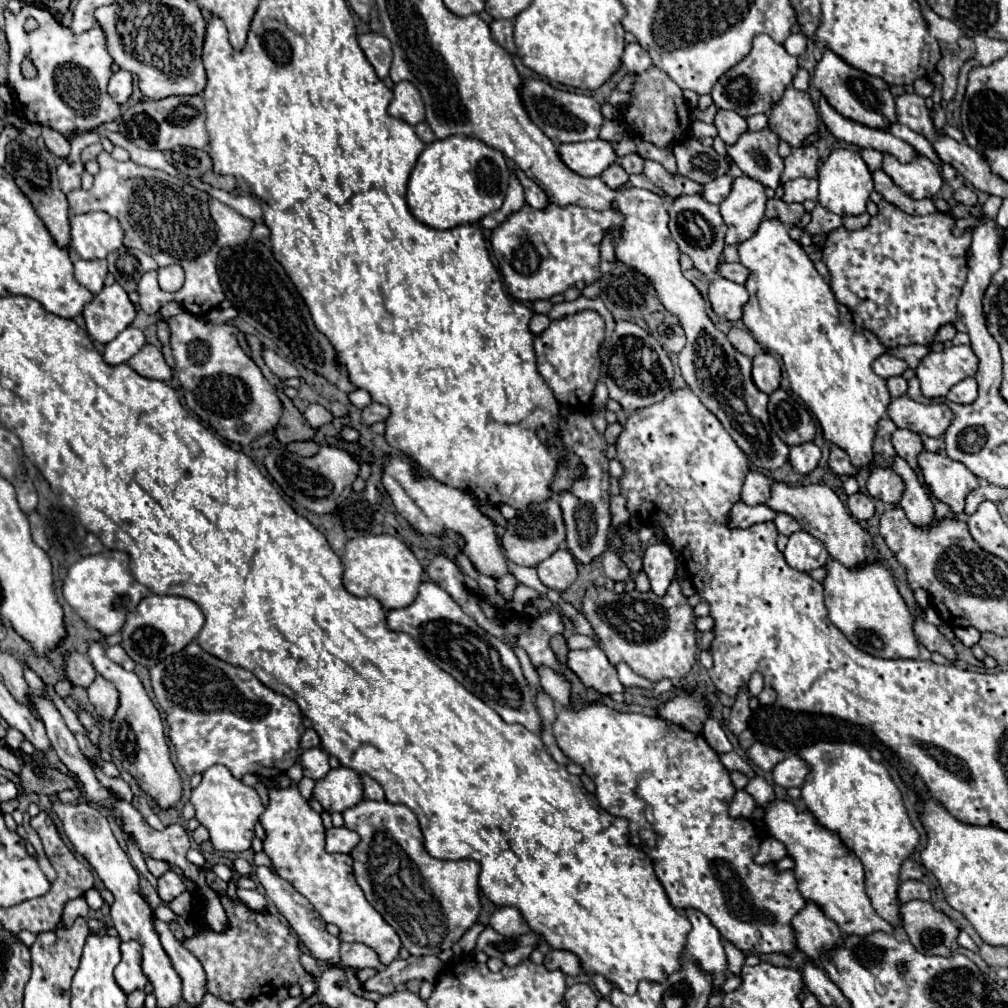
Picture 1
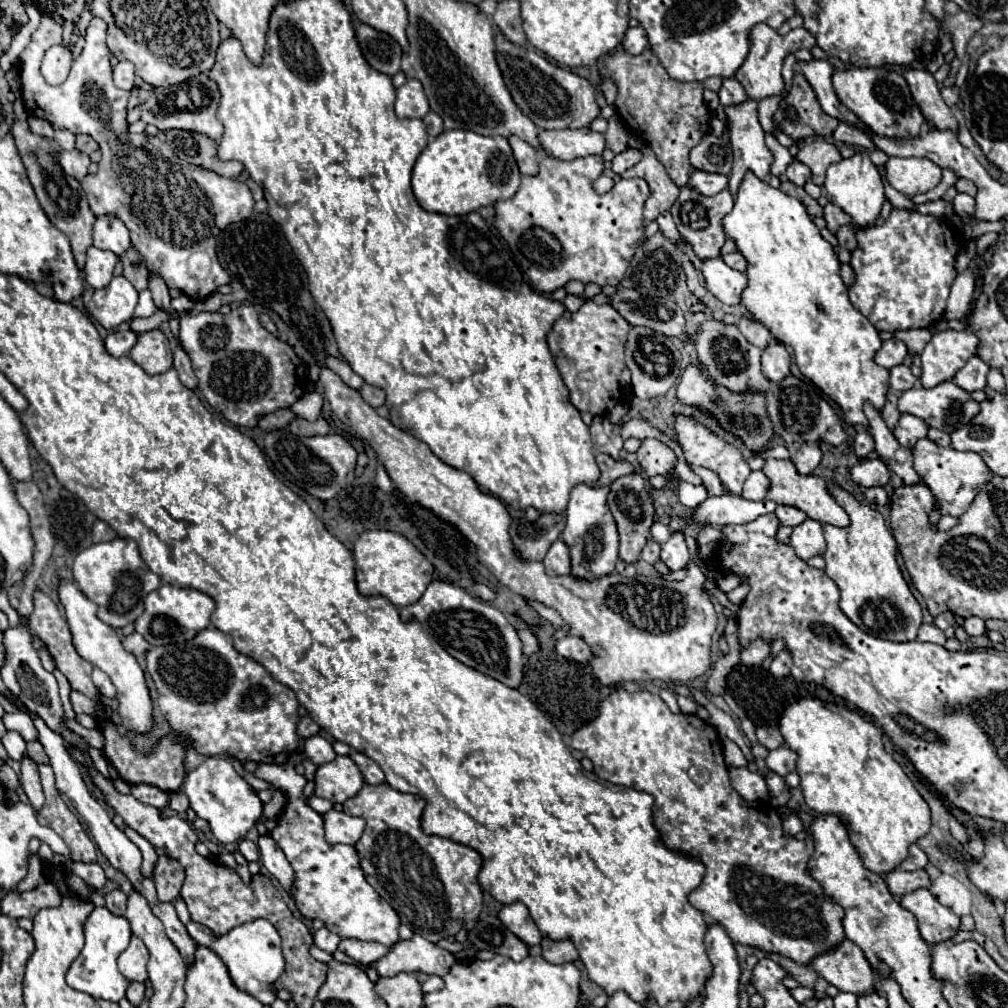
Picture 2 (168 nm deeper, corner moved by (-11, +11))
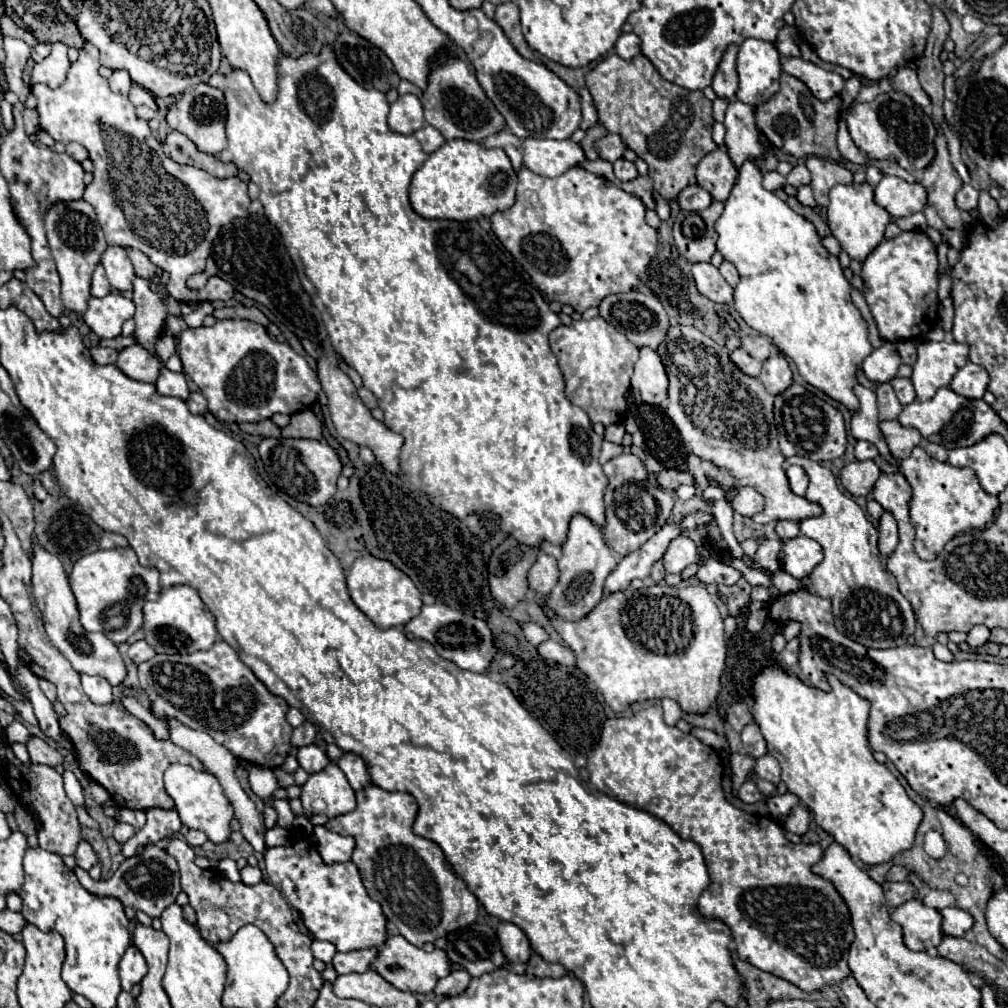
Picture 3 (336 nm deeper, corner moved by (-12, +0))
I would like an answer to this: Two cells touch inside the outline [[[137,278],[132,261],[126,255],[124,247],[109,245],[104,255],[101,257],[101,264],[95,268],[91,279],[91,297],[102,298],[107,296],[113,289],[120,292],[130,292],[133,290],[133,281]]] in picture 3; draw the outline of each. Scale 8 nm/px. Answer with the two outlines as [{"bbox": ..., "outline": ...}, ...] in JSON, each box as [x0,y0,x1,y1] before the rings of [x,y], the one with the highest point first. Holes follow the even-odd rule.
[{"bbox":[101,245,137,293],"outline":[[[109,245],[101,257],[101,263],[106,271],[111,289],[118,291],[118,293],[133,290],[133,281],[137,275],[124,247]]]},{"bbox":[91,263,111,298],"outline":[[[102,263],[95,268],[91,279],[91,297],[102,298],[111,291],[111,284]]]}]

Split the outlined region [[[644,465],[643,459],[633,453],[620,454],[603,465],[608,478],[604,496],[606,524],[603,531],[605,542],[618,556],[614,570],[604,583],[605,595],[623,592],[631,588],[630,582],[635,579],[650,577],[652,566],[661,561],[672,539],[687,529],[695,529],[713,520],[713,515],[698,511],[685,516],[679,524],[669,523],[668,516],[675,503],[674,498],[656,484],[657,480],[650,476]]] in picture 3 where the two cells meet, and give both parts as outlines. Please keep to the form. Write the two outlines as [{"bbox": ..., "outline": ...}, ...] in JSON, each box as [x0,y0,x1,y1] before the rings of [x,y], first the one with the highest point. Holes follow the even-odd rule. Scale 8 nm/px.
[{"bbox":[603,453,675,558],"outline":[[[633,453],[620,454],[603,465],[608,478],[604,496],[606,524],[603,531],[605,542],[618,558],[638,550],[663,525],[669,523],[668,516],[675,503],[674,498],[656,484],[657,480],[650,476],[644,465],[643,459]]]},{"bbox":[604,511,713,595],"outline":[[[698,511],[685,516],[679,524],[667,523],[663,525],[638,550],[618,558],[614,570],[610,572],[604,583],[605,595],[623,592],[631,588],[630,582],[635,579],[643,580],[650,577],[652,566],[661,561],[672,539],[687,529],[695,529],[699,525],[711,523],[711,520],[713,520],[713,515]]]}]

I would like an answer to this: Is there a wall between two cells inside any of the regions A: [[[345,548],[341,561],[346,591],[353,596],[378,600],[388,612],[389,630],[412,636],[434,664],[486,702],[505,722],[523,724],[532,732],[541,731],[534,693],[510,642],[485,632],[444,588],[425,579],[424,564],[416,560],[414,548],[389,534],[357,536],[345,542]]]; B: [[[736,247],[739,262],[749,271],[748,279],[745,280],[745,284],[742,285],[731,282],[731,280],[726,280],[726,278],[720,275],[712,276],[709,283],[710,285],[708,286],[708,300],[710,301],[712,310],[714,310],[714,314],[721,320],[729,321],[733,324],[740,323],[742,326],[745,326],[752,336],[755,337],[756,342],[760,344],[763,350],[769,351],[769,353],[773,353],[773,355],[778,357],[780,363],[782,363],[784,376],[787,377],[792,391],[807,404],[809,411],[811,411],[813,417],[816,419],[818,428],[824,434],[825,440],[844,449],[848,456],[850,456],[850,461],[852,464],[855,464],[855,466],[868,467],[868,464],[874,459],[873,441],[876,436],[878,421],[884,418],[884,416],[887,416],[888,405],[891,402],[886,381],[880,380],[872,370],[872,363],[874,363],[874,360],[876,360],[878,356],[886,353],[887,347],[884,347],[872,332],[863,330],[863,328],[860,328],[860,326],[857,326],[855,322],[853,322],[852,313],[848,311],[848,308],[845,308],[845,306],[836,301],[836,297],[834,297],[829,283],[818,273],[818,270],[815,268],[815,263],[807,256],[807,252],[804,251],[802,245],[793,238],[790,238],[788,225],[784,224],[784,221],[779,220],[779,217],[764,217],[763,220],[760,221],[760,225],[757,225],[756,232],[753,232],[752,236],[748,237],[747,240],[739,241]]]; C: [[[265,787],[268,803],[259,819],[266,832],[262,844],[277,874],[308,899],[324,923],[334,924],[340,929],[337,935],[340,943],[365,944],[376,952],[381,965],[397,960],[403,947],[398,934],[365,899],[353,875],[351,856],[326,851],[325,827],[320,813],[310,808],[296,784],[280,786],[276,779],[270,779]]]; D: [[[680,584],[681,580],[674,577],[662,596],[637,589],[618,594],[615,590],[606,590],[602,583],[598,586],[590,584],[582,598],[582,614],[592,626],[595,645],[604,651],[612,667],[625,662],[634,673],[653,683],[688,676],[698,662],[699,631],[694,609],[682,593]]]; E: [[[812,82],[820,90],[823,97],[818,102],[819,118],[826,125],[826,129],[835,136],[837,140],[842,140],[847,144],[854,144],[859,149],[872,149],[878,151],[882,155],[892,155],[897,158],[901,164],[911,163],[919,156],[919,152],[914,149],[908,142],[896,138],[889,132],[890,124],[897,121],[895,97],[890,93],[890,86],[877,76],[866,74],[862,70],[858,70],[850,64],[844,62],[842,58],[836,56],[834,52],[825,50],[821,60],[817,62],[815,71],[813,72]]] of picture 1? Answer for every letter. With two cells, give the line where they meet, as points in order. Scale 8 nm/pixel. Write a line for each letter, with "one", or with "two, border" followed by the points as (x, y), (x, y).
A: two, border (424, 578), (418, 584), (417, 595), (412, 603), (387, 611)
B: two, border (743, 285), (748, 298), (741, 308), (740, 322)
C: one
D: one
E: two, border (823, 97), (845, 117), (869, 127), (888, 129)

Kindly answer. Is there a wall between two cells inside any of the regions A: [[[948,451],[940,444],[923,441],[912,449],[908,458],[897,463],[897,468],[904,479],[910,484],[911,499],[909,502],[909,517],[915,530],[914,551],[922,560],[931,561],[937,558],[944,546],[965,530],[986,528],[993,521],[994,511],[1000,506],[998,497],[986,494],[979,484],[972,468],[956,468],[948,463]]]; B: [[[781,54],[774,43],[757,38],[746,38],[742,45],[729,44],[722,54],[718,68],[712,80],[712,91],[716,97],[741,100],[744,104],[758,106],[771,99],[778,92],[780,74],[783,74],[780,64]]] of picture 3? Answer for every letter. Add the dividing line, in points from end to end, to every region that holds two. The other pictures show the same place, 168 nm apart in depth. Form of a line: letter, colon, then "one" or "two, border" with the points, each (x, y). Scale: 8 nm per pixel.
A: two, border (921, 445), (929, 455), (946, 462)
B: two, border (739, 45), (735, 58), (737, 76), (735, 96)

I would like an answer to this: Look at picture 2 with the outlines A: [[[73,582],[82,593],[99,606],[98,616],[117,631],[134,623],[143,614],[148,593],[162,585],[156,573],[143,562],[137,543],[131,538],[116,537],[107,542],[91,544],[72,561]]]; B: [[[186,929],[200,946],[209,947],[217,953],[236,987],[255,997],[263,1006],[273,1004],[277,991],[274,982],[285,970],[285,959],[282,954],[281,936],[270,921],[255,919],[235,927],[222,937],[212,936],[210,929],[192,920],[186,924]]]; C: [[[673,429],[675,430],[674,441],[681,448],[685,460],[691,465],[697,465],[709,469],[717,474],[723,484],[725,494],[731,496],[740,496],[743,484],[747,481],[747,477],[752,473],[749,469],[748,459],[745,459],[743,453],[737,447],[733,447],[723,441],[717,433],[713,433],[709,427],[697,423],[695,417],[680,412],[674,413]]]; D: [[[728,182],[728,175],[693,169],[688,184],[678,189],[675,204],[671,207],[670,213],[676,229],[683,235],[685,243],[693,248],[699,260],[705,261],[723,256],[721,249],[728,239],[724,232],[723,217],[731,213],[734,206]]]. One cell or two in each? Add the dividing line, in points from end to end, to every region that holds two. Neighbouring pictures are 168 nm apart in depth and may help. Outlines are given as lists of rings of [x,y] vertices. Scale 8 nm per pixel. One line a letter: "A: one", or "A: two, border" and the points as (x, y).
A: one
B: one
C: one
D: two, border (687, 184), (705, 195), (712, 195), (727, 188)

